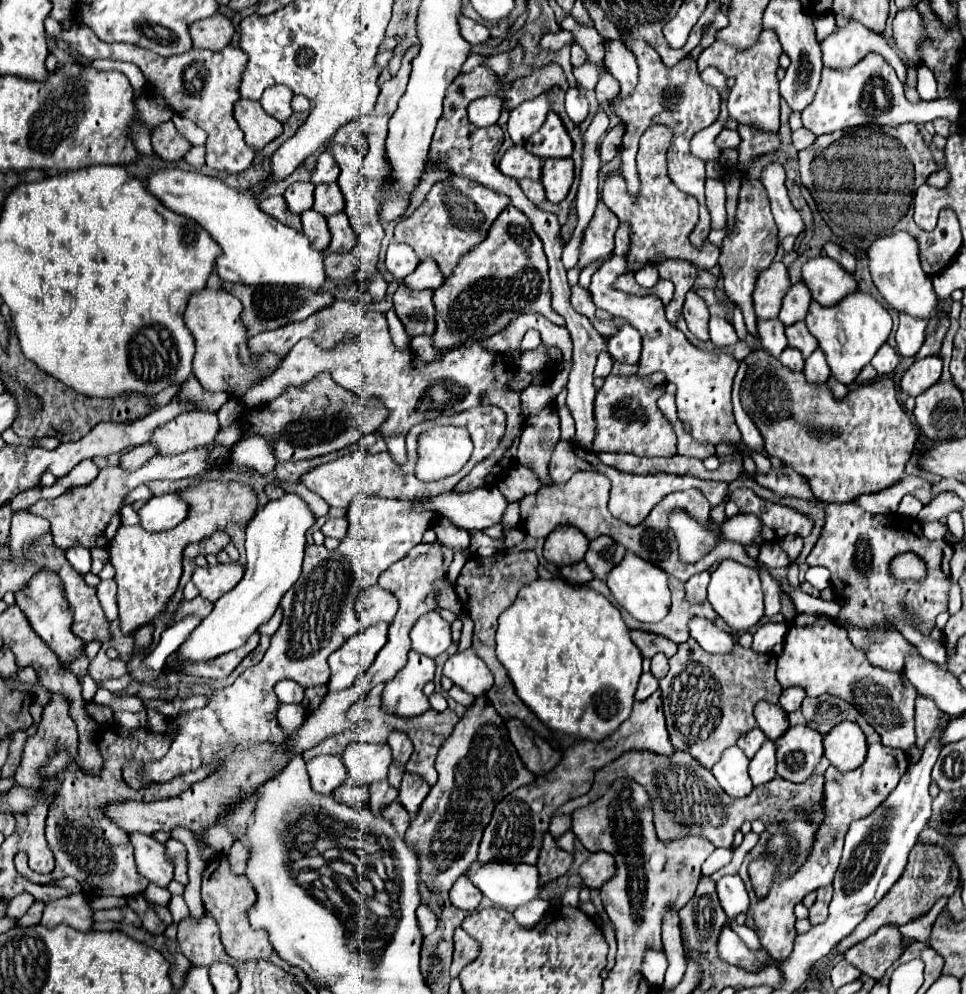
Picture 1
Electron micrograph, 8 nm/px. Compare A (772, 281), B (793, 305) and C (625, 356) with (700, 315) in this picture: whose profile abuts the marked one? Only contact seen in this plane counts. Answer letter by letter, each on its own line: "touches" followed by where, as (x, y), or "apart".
A: apart
B: apart
C: apart

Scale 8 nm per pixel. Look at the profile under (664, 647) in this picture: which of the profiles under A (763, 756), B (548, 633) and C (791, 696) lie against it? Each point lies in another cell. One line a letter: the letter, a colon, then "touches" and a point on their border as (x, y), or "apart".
A: apart
B: touches (635, 644)
C: apart

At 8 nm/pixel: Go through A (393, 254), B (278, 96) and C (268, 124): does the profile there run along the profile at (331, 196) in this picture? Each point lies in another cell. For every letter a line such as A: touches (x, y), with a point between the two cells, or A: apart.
A: apart
B: apart
C: apart

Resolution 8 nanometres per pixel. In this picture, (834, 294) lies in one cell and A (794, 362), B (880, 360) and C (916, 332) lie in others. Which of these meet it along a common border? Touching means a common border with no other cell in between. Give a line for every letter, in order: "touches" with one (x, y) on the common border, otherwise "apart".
A: apart
B: apart
C: apart

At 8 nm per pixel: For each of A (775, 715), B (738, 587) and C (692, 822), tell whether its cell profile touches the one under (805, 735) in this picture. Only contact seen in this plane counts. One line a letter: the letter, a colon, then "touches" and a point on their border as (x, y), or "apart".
A: touches (782, 735)
B: apart
C: touches (794, 782)

